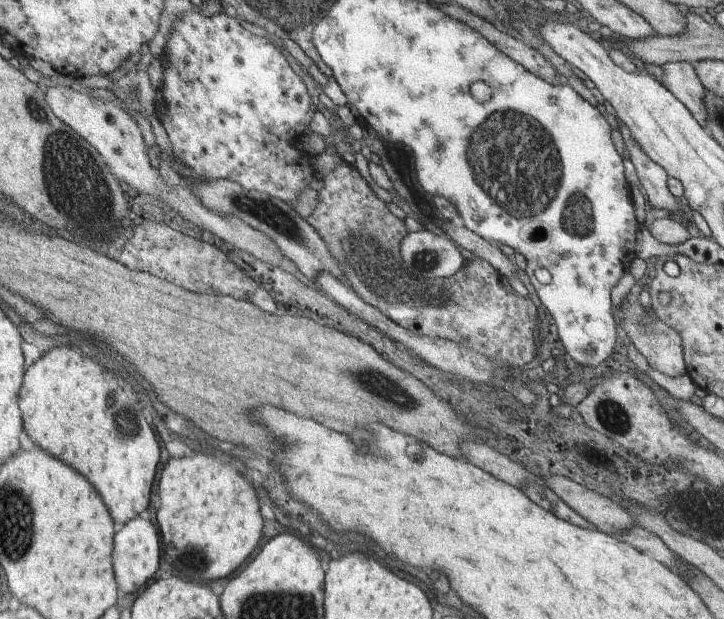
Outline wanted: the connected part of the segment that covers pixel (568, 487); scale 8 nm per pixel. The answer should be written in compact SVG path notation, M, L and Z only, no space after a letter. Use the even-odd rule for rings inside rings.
M550 475L545 484L554 491L574 512L594 522L600 531L618 536L632 526L632 518L608 498L594 494L592 489L576 484L574 479L564 475Z

